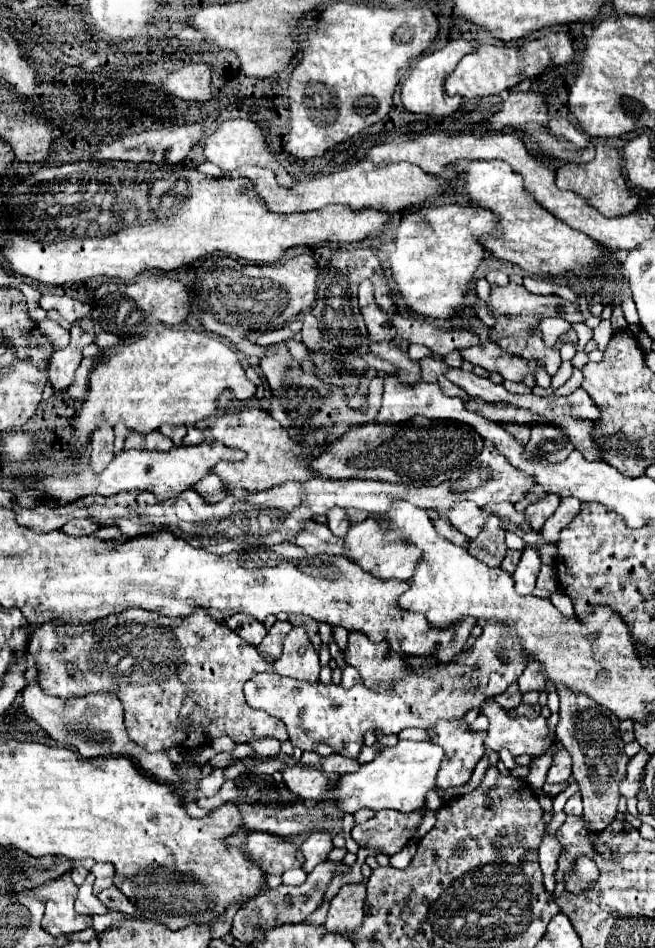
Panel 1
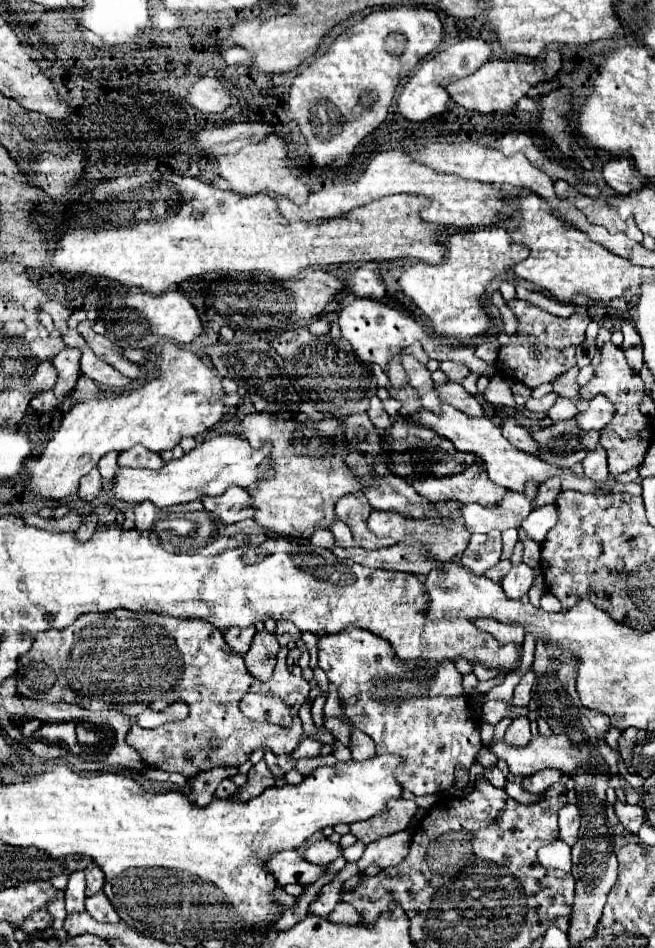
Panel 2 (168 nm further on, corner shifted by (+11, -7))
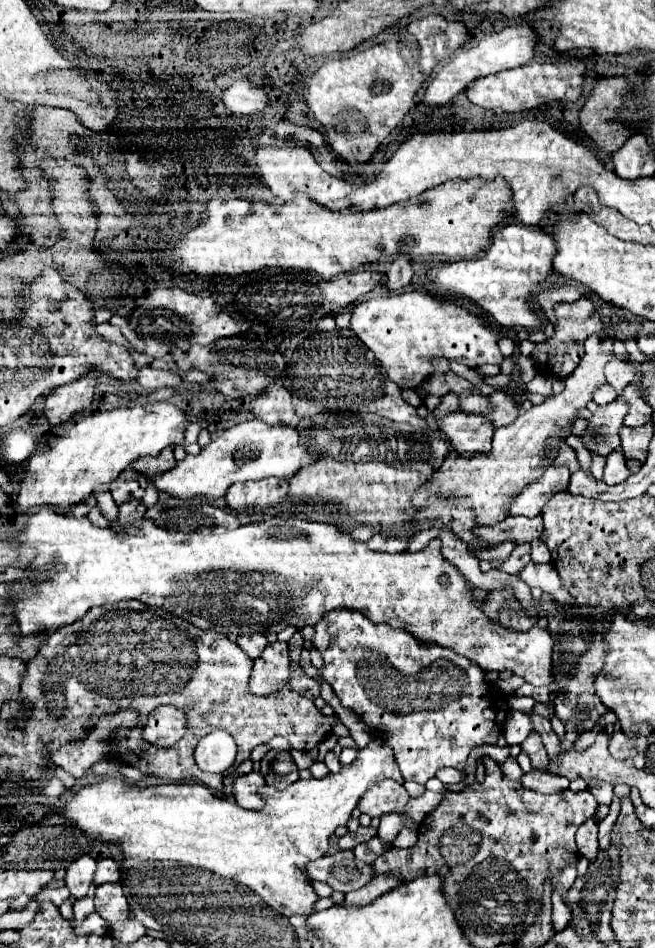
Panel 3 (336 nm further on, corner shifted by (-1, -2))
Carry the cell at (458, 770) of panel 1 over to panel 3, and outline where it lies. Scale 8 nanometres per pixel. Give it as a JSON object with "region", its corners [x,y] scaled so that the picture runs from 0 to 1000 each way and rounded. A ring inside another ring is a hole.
{"region":[[[511,642],[499,647],[481,659],[475,676],[496,697],[496,706],[487,708],[490,714],[508,725],[524,746],[545,752],[579,780],[594,784],[615,822],[649,828],[676,809],[710,811],[713,799],[725,788],[759,784],[759,777],[768,771],[768,754],[774,756],[777,746],[771,742],[768,752],[765,737],[759,737],[740,720],[737,706],[692,685],[640,678],[621,666],[573,659],[557,649],[536,642]]]}

